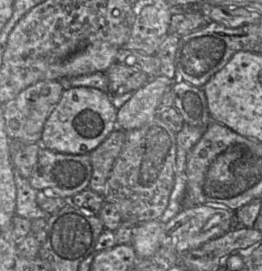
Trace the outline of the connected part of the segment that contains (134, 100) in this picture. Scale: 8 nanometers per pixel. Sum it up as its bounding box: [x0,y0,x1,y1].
[116,76,173,131]

